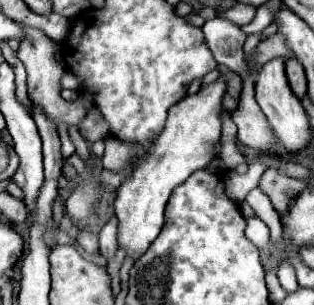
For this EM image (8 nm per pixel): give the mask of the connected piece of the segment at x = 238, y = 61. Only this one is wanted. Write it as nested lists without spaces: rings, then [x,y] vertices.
[[[215,17],[203,25],[203,33],[219,65],[229,67],[239,77],[251,74],[249,67],[245,65],[245,53],[243,53],[243,43],[247,35],[241,31],[239,25],[235,25],[229,19]]]

